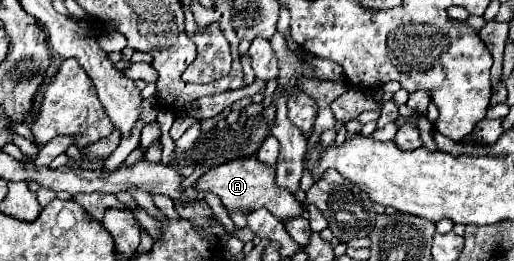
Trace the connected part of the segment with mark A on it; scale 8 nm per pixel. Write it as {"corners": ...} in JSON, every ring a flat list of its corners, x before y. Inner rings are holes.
{"corners":[[246,157,246,159,234,159,230,163,222,163,220,167,210,169,208,173,204,173,198,181,196,181,196,189,200,193,204,191,212,191,222,205,226,207,228,213,232,211,240,211,240,213,252,213,260,207,268,209,276,219,286,221,286,219,294,219,302,213,302,205,296,201,296,197,280,187,276,187,276,173,266,167,264,163,260,163,256,157]]}

